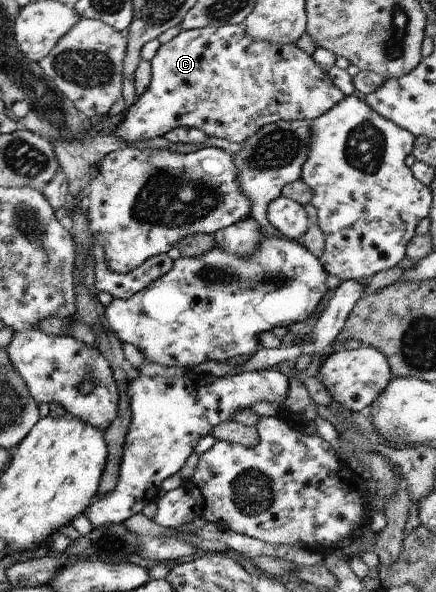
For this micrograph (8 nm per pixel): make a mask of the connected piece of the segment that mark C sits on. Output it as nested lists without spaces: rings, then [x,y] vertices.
[[[244,23],[181,30],[171,41],[160,45],[150,61],[150,68],[150,87],[126,108],[123,120],[116,128],[112,127],[110,135],[125,143],[155,139],[183,126],[201,129],[208,137],[241,143],[265,124],[274,124],[281,120],[314,120],[327,113],[346,96],[333,83],[328,72],[324,72],[312,56],[296,44],[279,45],[252,40],[245,35]]]

